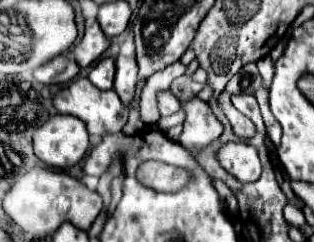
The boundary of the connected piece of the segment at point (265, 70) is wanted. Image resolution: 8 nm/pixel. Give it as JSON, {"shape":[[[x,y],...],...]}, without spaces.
{"shape":[[[266,56],[263,59],[257,61],[257,67],[259,73],[263,76],[263,86],[269,86],[273,80],[273,74],[275,74],[274,62],[270,56]]]}

